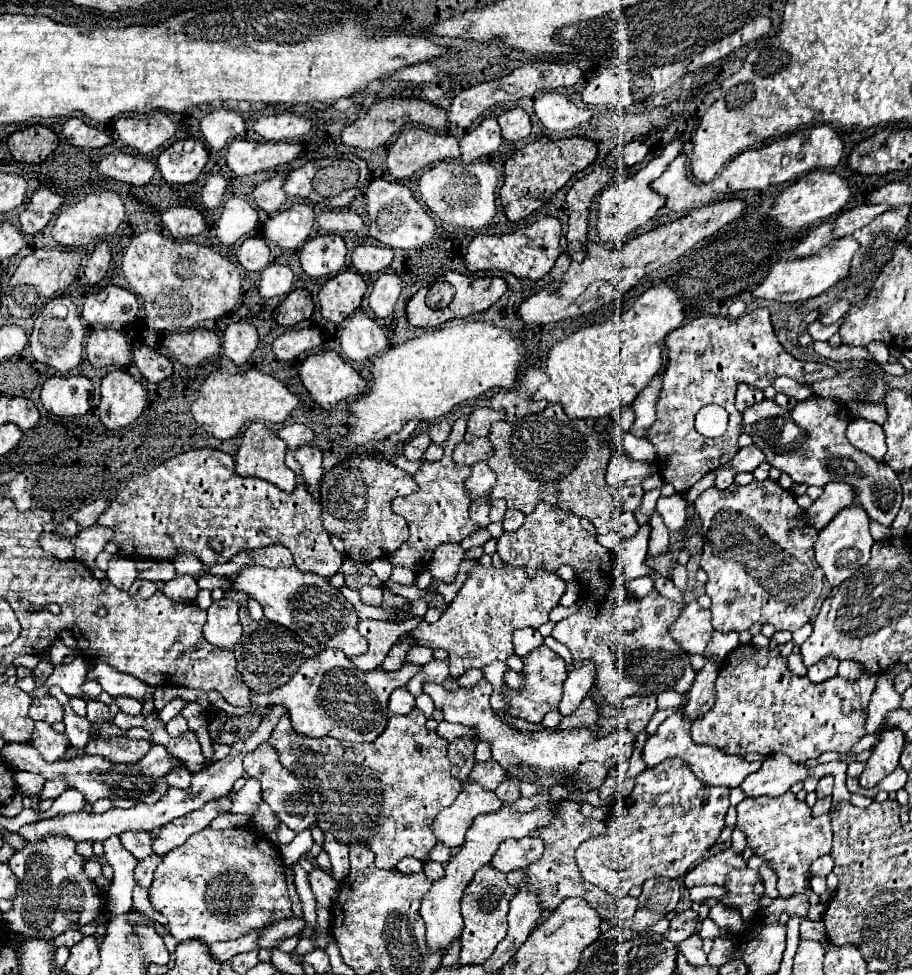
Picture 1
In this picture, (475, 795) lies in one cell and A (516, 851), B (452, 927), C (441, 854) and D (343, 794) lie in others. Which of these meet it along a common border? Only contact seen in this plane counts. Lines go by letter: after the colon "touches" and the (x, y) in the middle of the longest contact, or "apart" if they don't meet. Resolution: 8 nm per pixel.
A: apart
B: touches (473, 823)
C: touches (444, 844)
D: touches (442, 810)

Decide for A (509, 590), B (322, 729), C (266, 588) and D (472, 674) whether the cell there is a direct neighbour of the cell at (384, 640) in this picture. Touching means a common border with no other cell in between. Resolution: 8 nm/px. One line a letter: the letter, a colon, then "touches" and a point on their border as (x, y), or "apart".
A: touches (415, 627)
B: touches (360, 668)
C: touches (364, 637)
D: apart

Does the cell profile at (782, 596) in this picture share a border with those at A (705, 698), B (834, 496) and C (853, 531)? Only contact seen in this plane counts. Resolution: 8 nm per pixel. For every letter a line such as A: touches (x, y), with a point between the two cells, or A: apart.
A: apart
B: touches (805, 523)
C: touches (815, 559)

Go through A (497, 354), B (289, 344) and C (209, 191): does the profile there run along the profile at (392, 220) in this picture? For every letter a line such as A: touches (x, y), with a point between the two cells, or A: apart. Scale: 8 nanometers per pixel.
A: apart
B: apart
C: apart

